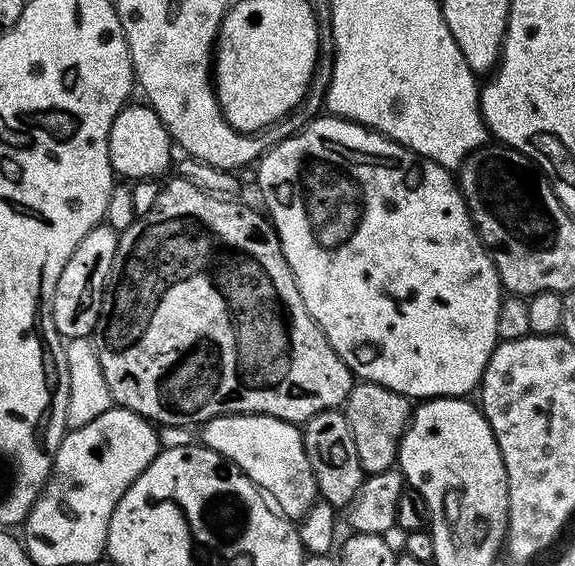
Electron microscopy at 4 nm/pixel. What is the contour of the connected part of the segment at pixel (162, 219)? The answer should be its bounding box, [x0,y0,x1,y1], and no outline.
[92,178,356,427]

